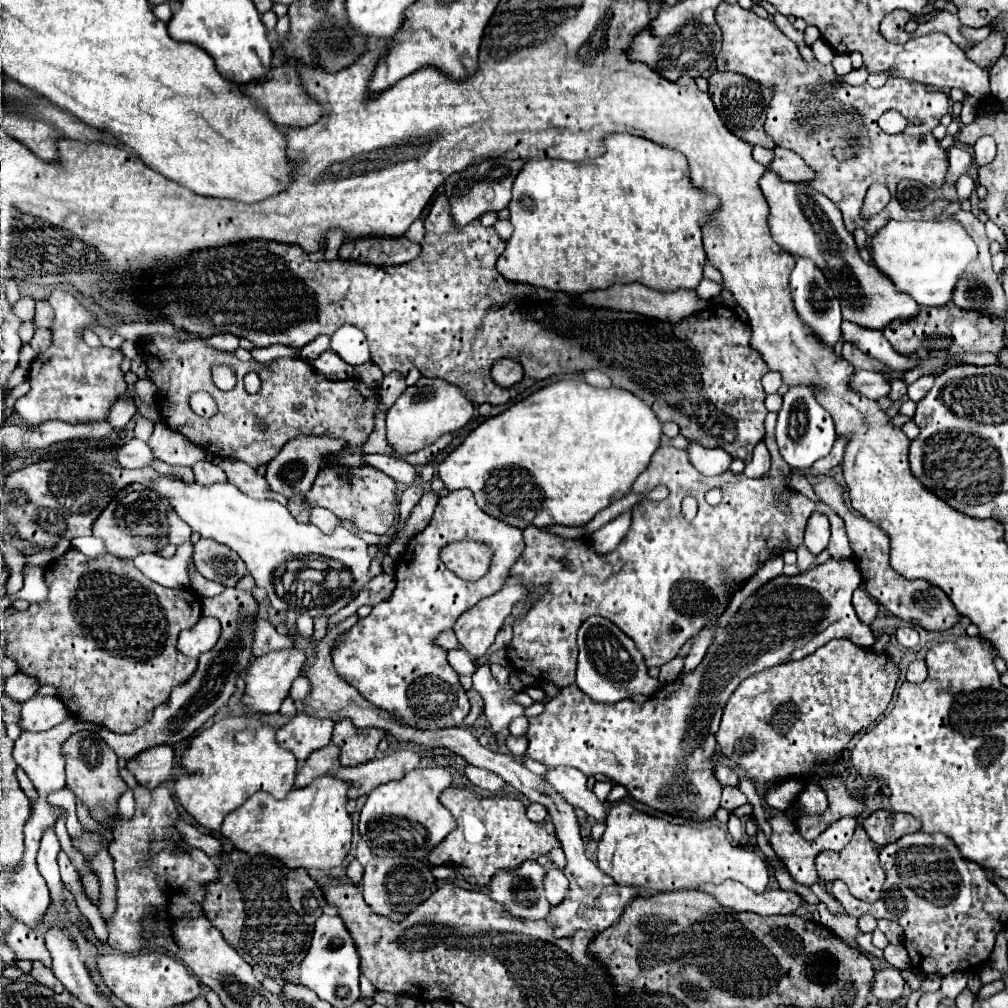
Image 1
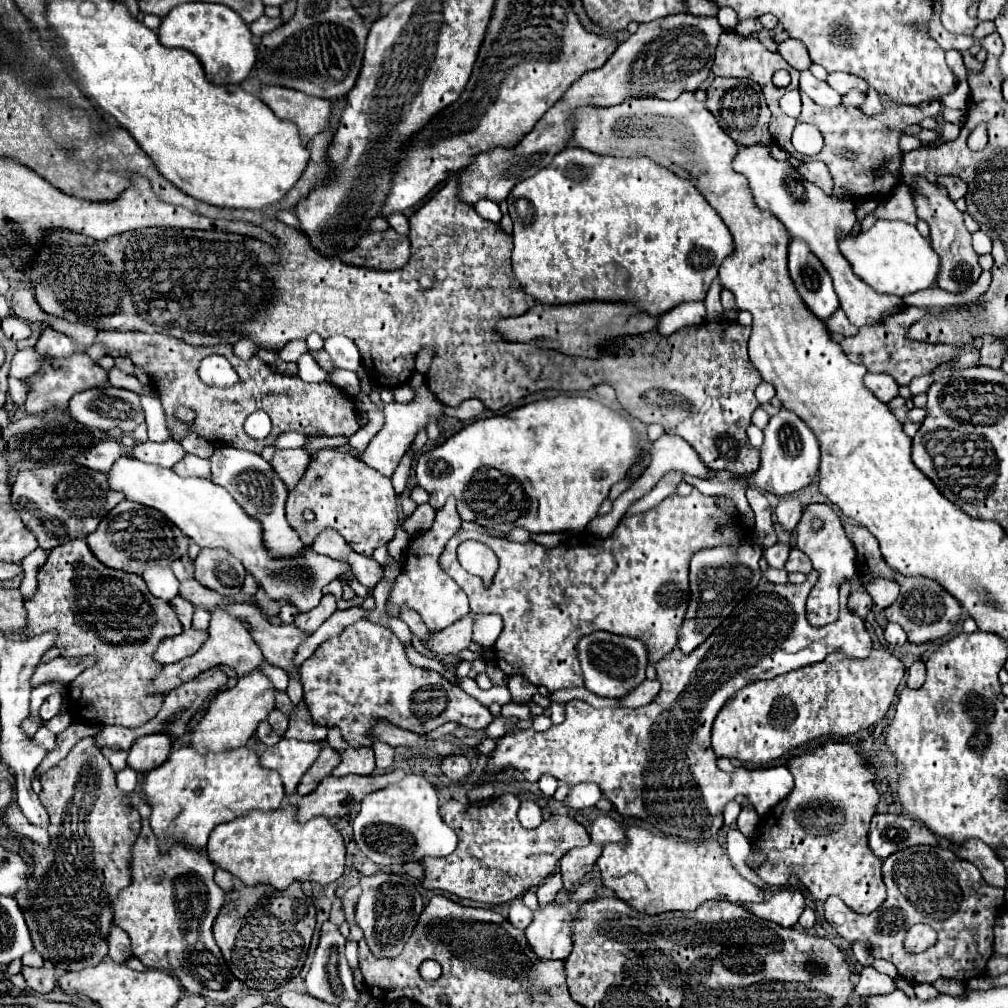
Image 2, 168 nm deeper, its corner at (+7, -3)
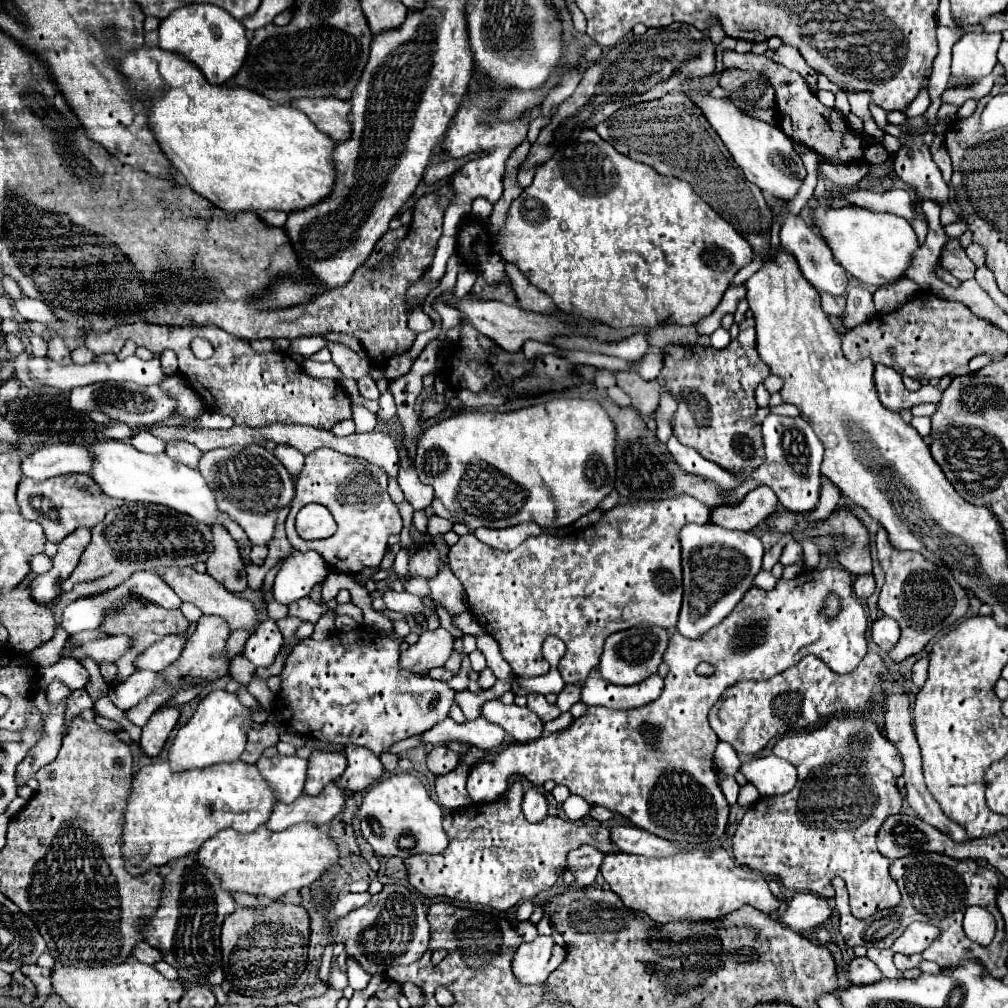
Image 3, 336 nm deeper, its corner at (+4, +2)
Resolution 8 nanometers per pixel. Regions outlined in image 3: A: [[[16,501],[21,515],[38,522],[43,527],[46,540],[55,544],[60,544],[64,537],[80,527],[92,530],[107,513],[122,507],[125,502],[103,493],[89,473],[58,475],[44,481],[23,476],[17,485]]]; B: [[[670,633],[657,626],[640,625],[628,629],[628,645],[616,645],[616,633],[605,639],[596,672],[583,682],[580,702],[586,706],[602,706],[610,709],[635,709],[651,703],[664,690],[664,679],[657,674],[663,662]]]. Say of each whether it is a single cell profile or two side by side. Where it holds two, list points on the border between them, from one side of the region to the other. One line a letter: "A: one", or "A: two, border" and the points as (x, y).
A: one
B: two, border (595, 672), (606, 680), (618, 685), (635, 684), (650, 675), (656, 674)

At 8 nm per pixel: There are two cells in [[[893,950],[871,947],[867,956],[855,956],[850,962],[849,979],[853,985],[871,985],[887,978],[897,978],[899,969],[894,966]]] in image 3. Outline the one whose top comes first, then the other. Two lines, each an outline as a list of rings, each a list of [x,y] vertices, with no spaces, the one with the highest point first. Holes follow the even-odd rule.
[[[871,947],[871,949],[867,950],[867,959],[875,963],[882,974],[884,974],[884,978],[897,978],[899,969],[894,966],[893,954],[894,952],[891,949]]]
[[[855,956],[850,962],[849,979],[853,985],[871,985],[874,982],[882,981],[884,974],[875,963],[867,959],[867,956]]]

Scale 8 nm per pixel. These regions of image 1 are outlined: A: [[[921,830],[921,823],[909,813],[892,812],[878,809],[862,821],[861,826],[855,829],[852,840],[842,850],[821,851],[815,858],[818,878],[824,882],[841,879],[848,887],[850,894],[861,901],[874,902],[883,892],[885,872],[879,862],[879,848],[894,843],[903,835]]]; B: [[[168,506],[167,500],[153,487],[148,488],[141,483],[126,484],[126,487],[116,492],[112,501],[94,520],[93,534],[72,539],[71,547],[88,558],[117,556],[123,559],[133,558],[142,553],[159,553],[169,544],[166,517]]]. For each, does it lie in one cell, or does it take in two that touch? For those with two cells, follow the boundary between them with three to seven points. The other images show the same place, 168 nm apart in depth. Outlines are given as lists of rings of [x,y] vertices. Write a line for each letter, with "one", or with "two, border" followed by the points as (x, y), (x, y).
A: two, border (861, 826), (868, 838), (878, 848)
B: two, border (92, 534), (103, 541), (111, 555)

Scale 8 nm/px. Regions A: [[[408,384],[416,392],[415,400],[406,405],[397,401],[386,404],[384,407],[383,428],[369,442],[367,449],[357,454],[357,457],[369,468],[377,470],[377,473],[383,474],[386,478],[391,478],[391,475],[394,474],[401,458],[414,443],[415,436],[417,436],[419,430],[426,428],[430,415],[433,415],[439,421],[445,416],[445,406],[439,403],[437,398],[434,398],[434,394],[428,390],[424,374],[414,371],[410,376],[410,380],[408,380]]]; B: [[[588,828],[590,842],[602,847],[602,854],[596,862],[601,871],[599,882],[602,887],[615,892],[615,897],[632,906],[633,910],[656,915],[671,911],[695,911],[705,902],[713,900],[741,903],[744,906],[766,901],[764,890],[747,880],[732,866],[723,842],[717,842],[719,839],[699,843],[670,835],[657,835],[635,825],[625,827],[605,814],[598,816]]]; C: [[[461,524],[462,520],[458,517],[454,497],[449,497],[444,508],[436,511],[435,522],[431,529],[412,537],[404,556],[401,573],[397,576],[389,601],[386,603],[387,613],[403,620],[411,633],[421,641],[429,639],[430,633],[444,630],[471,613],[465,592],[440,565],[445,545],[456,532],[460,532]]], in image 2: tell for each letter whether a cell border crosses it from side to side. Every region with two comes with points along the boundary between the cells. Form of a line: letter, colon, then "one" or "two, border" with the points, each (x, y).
A: one
B: two, border (625, 827), (625, 834), (627, 836), (625, 842), (609, 842), (602, 847)
C: two, border (398, 616), (398, 611), (401, 608), (412, 608), (420, 616), (430, 632)

